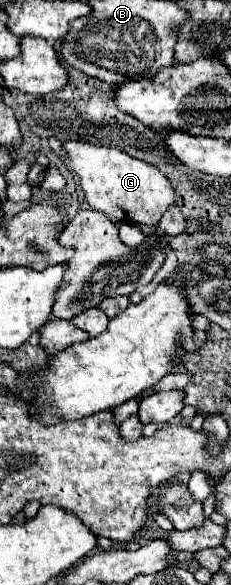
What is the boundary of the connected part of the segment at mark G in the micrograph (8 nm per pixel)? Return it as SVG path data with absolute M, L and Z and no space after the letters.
M74 140L62 142L62 148L68 156L64 164L72 174L80 178L80 186L86 194L88 206L92 210L104 212L114 222L128 220L138 226L154 228L160 222L164 210L168 210L168 206L172 206L176 200L174 188L156 166L136 160L126 152L120 152L118 148L92 146L88 142Z

